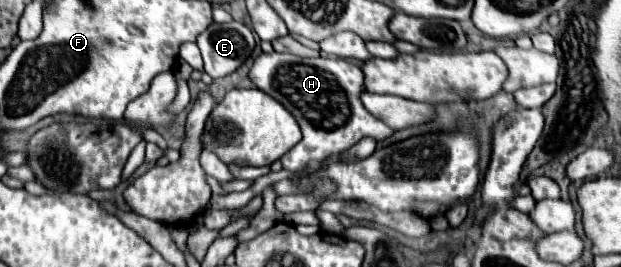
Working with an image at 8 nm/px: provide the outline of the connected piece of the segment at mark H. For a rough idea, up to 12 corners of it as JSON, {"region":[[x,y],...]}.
{"region":[[260,54],[256,88],[304,138],[280,158],[304,170],[364,136],[392,134],[362,106],[344,58]]}

